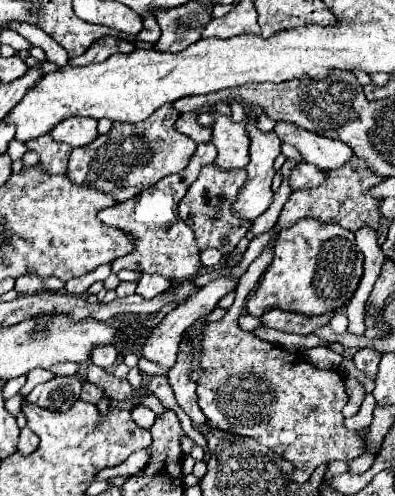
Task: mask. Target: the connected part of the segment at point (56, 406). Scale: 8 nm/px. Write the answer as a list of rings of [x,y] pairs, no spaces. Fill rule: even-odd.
[[[55,376],[53,380],[35,386],[25,400],[51,412],[65,412],[79,400],[79,392],[81,382],[77,376]]]

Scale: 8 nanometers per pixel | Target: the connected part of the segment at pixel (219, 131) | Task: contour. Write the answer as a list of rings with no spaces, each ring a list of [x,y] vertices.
[[[211,112],[215,116],[211,142],[217,148],[215,166],[219,170],[237,170],[249,164],[249,136],[245,130],[245,120],[235,124],[229,116]]]

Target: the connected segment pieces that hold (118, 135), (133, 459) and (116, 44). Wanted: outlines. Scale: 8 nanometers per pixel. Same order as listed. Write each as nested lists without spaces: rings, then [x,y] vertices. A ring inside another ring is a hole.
[[[161,106],[153,118],[137,122],[133,126],[123,122],[113,122],[111,130],[87,146],[73,148],[69,158],[69,178],[73,184],[87,184],[99,192],[105,192],[119,202],[139,196],[143,190],[157,184],[169,174],[181,172],[191,156],[195,154],[197,144],[175,130],[175,120],[179,112],[173,106]]]
[[[139,450],[137,454],[131,454],[127,462],[123,462],[121,466],[115,466],[115,468],[109,468],[109,470],[103,470],[97,480],[103,480],[103,478],[113,478],[113,476],[133,476],[137,472],[141,472],[145,468],[145,464],[149,462],[149,450]]]
[[[107,36],[107,38],[101,38],[99,42],[95,42],[85,54],[73,58],[71,64],[75,64],[75,66],[85,66],[85,64],[91,64],[91,62],[107,60],[107,58],[113,56],[115,52],[117,52],[117,54],[125,54],[125,52],[129,54],[131,50],[133,50],[133,42]]]

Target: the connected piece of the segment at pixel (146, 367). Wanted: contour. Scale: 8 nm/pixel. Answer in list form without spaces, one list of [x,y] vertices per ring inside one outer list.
[[[142,357],[139,360],[138,363],[138,368],[150,375],[167,375],[168,373],[168,369],[167,368],[163,368],[161,366],[159,366],[158,364],[155,364],[149,360],[147,360],[146,358]]]

